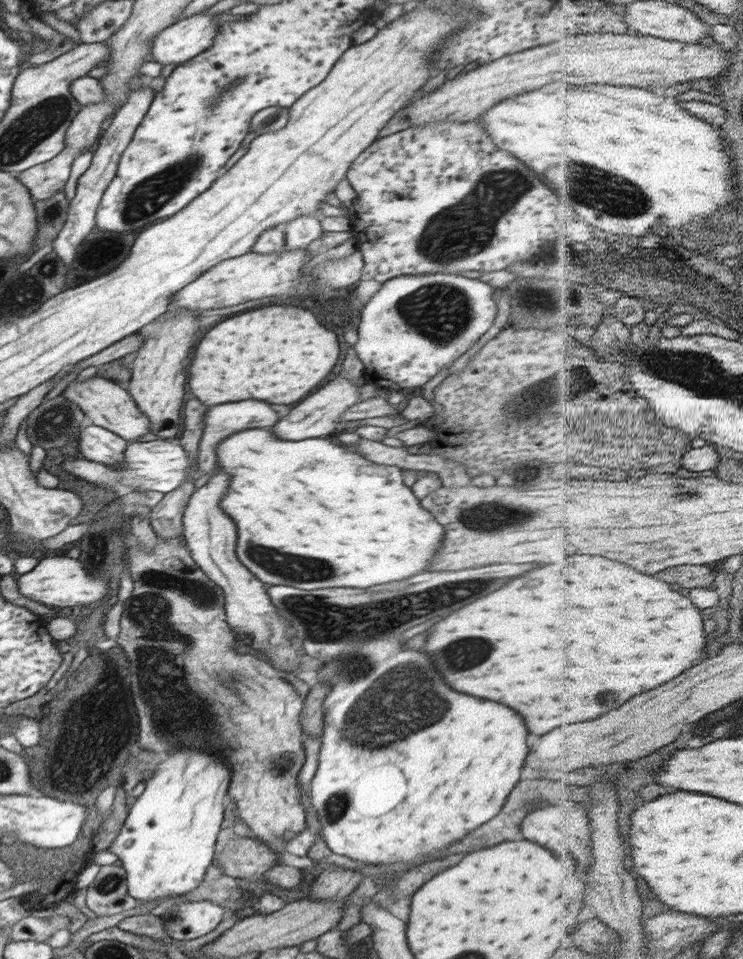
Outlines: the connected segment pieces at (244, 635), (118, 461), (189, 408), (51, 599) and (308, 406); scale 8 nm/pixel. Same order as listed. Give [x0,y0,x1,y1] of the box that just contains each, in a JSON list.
[[183,470,305,674],[78,423,127,467],[177,398,208,458],[17,553,106,608],[272,376,361,440]]

